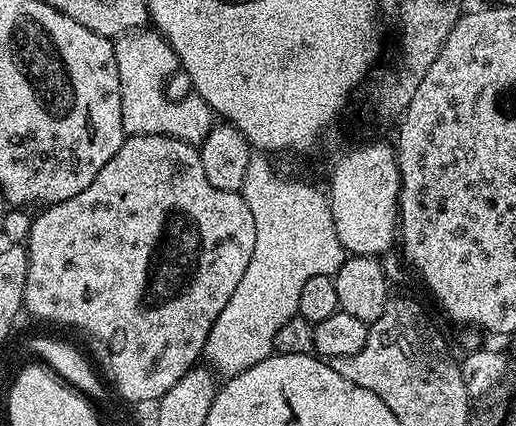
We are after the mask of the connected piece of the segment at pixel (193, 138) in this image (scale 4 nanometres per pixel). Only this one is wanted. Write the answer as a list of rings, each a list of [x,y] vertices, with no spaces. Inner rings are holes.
[[[143,27],[114,41],[116,71],[120,71],[122,132],[136,135],[168,135],[198,147],[216,124],[215,114],[200,94],[193,92],[186,72],[161,33]]]

